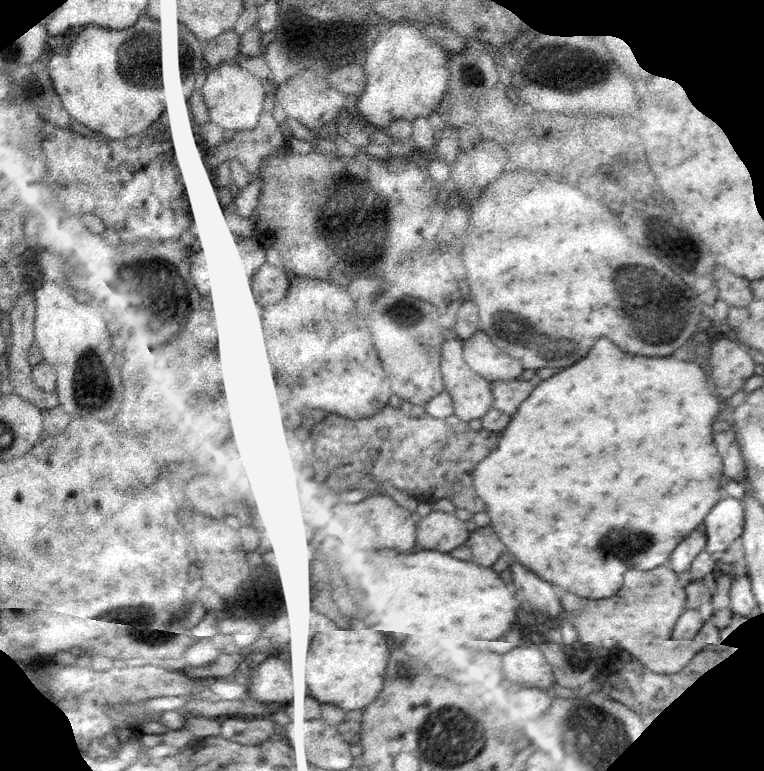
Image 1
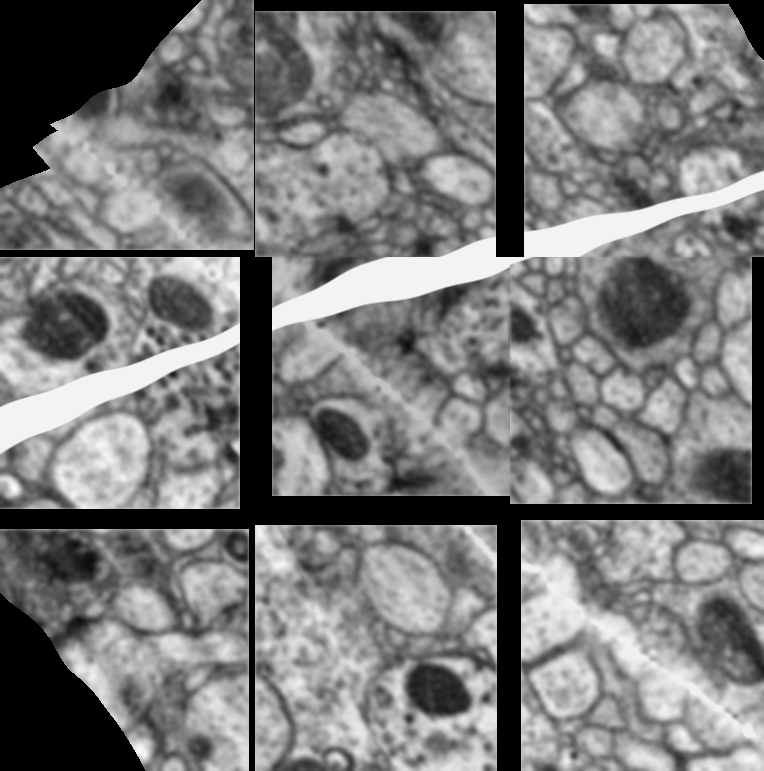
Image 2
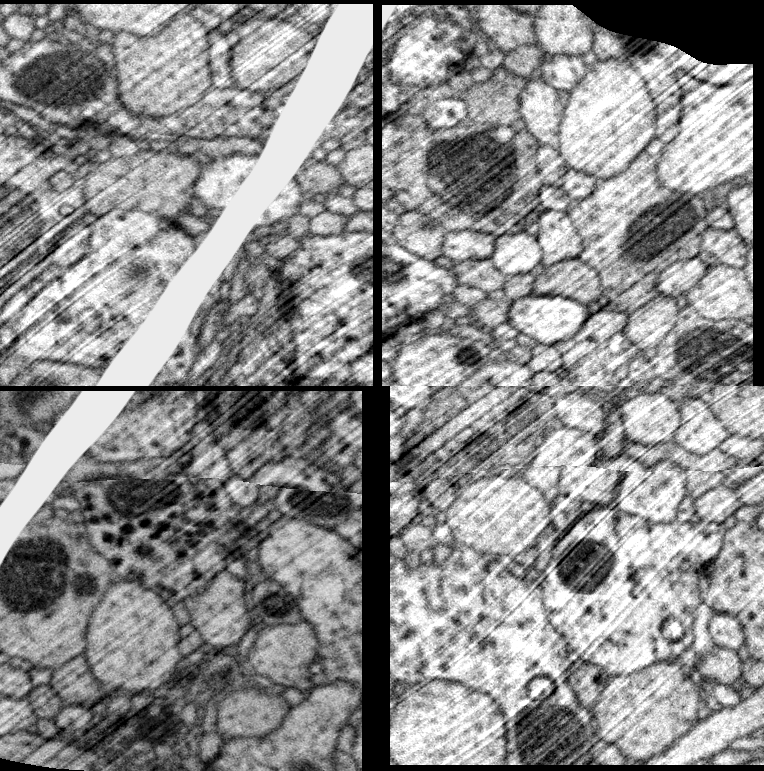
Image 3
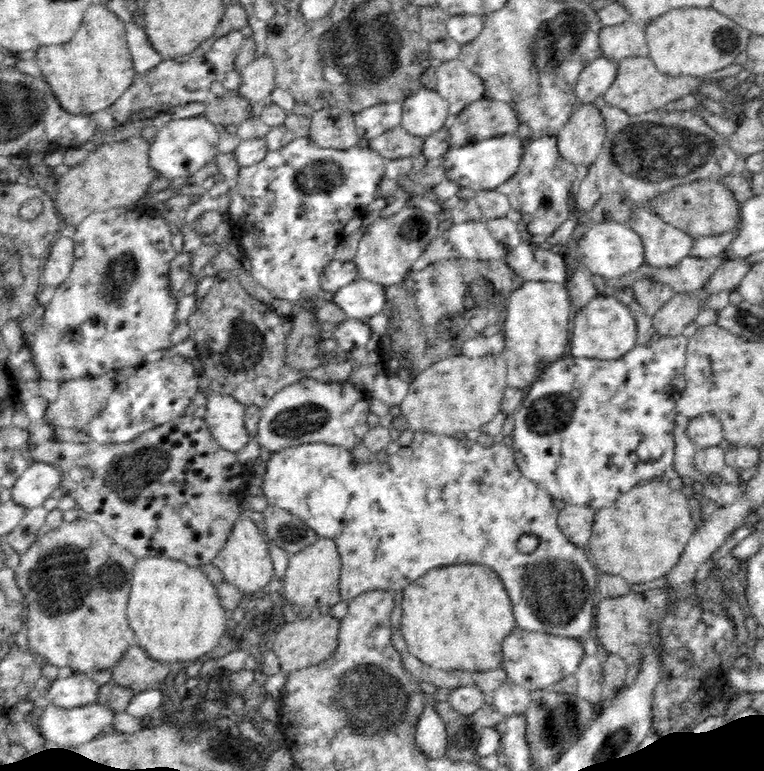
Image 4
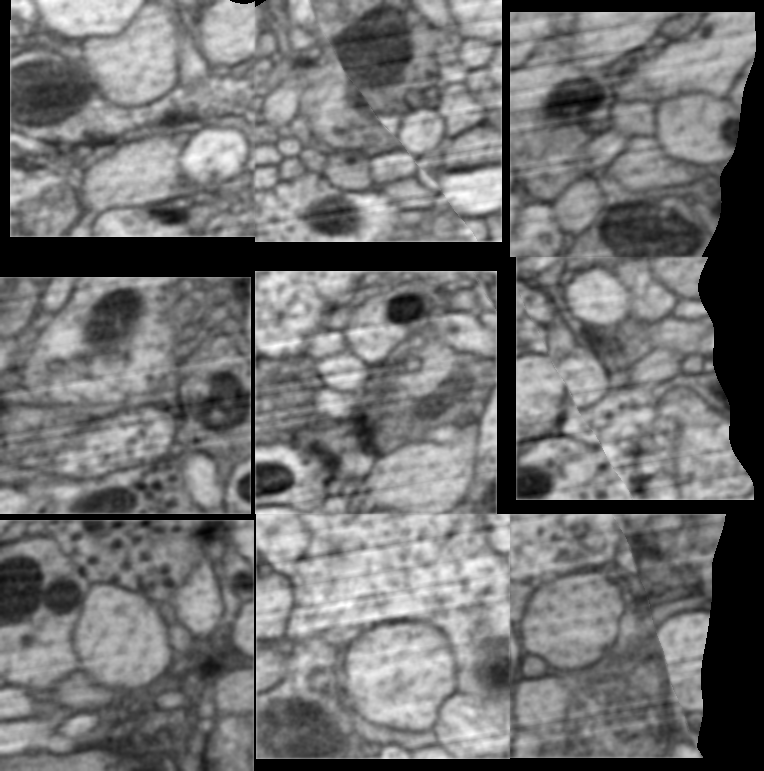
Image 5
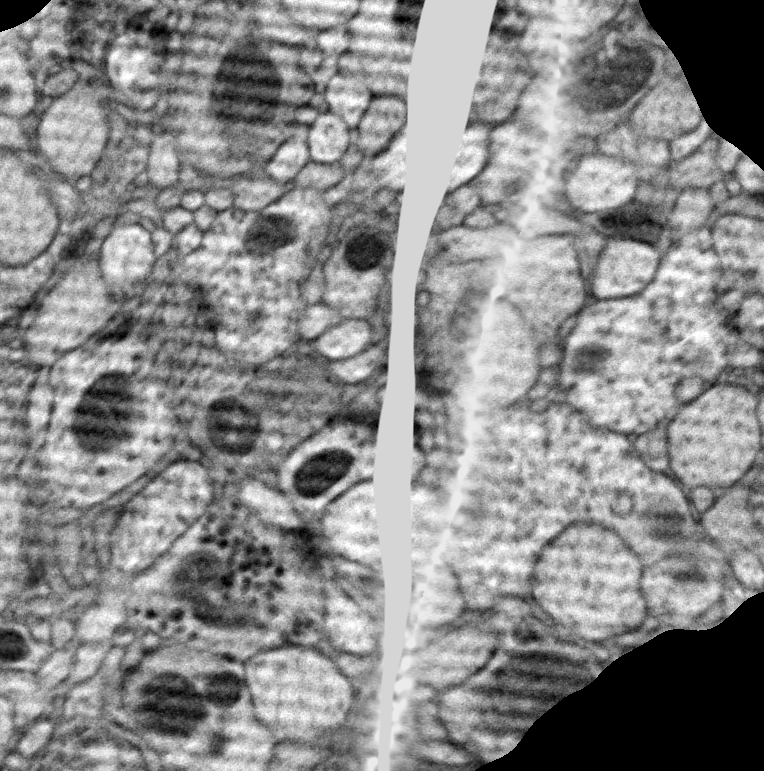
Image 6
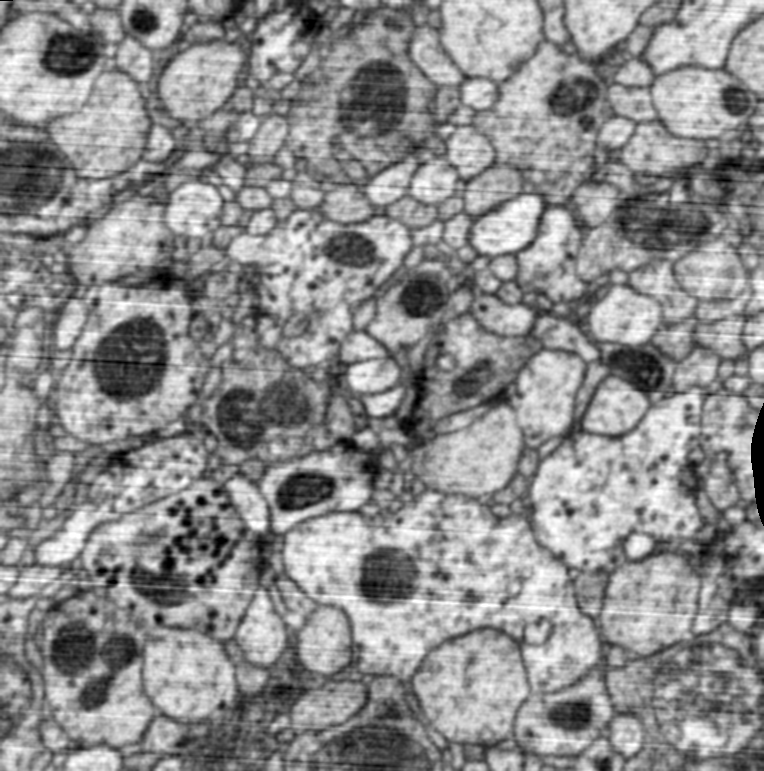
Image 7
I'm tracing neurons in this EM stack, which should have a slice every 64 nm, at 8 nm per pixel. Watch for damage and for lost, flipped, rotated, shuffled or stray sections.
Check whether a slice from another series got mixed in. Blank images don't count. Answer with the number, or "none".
1

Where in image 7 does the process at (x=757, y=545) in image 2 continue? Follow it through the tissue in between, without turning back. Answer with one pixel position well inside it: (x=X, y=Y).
(x=613, y=135)

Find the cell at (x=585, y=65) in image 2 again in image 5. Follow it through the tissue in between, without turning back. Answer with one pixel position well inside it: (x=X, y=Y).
(x=195, y=66)

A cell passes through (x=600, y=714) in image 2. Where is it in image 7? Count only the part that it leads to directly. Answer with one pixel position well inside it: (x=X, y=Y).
(x=677, y=341)

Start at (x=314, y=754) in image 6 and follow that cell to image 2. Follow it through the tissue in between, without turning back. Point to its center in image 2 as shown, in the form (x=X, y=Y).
(x=30, y=455)

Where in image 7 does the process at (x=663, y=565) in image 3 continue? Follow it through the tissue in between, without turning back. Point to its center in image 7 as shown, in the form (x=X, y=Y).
(x=590, y=493)

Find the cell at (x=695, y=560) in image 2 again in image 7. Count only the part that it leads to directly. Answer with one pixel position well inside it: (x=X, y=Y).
(x=594, y=200)

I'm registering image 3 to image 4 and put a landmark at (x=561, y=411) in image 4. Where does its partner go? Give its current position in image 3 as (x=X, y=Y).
(x=597, y=562)

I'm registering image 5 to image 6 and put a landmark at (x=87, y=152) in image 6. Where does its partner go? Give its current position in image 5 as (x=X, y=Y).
(x=243, y=47)

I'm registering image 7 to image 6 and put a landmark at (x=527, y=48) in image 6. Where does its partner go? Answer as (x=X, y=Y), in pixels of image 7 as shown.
(x=598, y=144)

